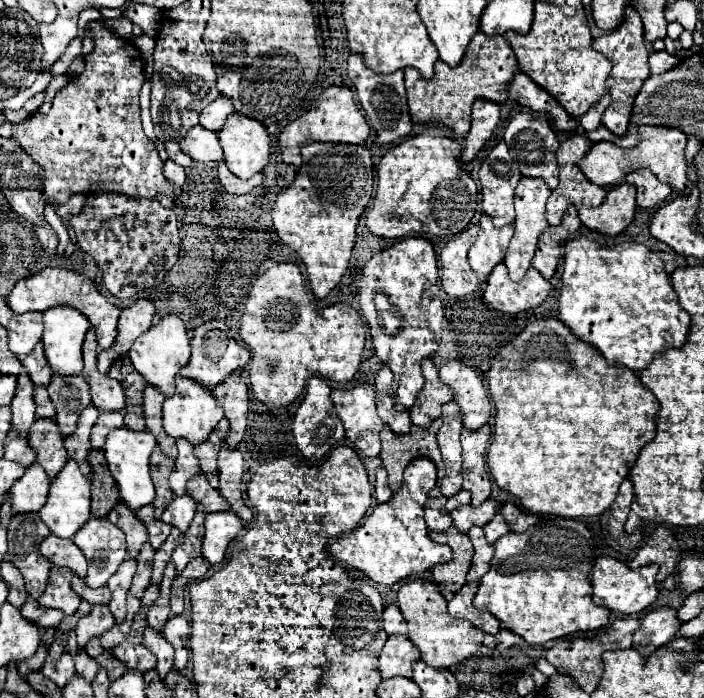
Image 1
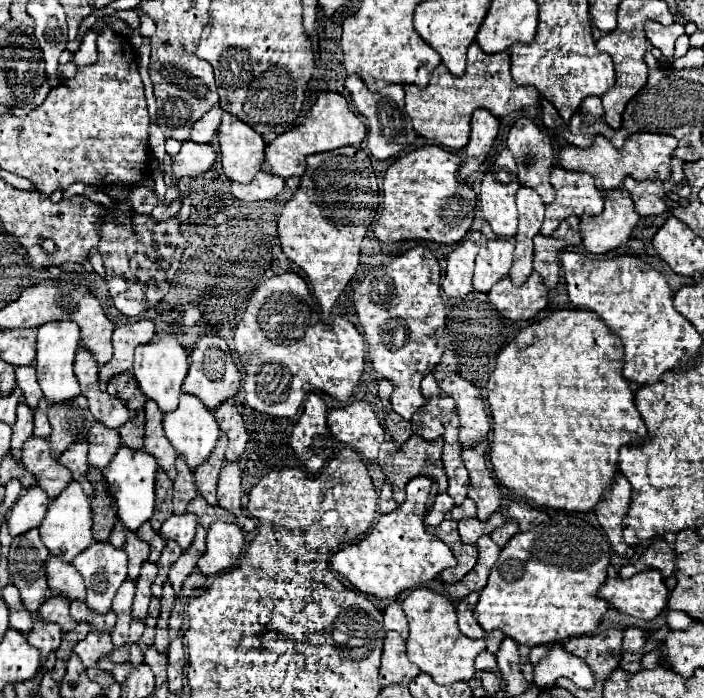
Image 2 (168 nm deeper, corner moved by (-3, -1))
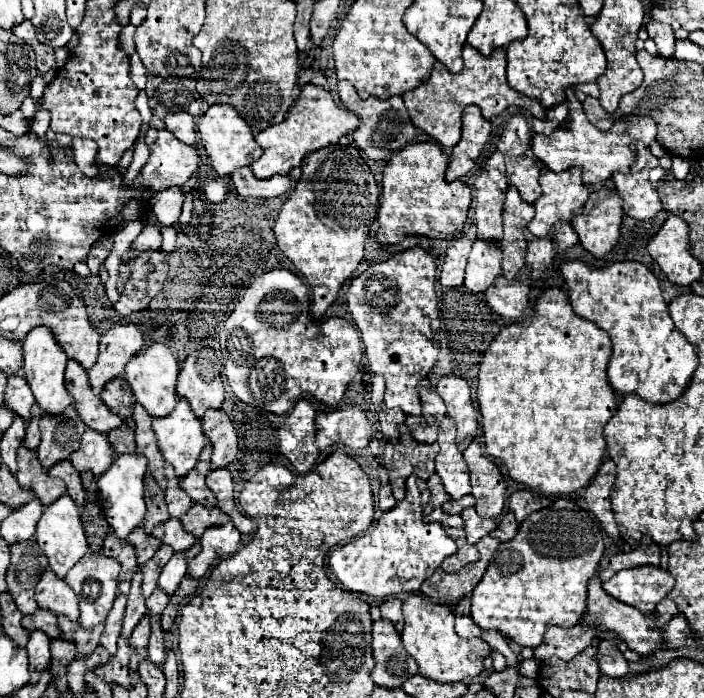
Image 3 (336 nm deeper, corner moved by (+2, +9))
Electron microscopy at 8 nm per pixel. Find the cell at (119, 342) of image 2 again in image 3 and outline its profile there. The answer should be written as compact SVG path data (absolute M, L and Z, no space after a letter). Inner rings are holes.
M116 324L100 338L98 362L88 370L94 394L100 394L104 384L122 374L126 362L144 346L144 336L136 324Z

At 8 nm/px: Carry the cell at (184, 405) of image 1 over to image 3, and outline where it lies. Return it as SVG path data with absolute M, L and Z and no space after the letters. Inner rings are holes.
M178 396L174 410L168 416L154 418L152 428L166 462L174 466L180 478L186 476L196 466L198 456L206 444L202 420L192 412L186 398Z

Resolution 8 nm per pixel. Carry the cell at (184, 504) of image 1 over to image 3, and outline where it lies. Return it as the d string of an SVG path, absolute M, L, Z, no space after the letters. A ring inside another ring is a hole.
M174 516L168 518L166 522L160 522L152 530L152 536L156 536L162 542L170 544L174 550L186 550L186 548L190 548L196 542L196 538L190 532L186 532L182 522L178 518L174 518Z

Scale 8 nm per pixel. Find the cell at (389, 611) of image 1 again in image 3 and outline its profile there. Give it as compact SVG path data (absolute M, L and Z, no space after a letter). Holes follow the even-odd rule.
M388 598L384 604L380 604L380 612L382 612L382 618L390 620L396 626L398 632L402 630L404 618L402 618L402 600L400 598Z

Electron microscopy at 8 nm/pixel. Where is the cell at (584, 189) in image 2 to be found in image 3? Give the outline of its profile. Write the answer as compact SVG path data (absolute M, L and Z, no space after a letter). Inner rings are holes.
M578 166L564 172L544 172L540 176L540 186L542 196L534 202L536 216L528 224L528 230L538 238L546 236L554 222L570 222L590 196L582 182L582 168Z

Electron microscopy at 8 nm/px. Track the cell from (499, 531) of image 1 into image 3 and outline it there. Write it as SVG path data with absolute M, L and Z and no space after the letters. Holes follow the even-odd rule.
M506 512L506 514L504 514L504 518L500 520L498 528L496 528L496 530L492 530L490 534L492 534L494 538L498 538L498 540L502 540L502 542L506 542L506 540L514 538L516 530L518 530L518 522L516 522L516 518L514 518L514 512Z

